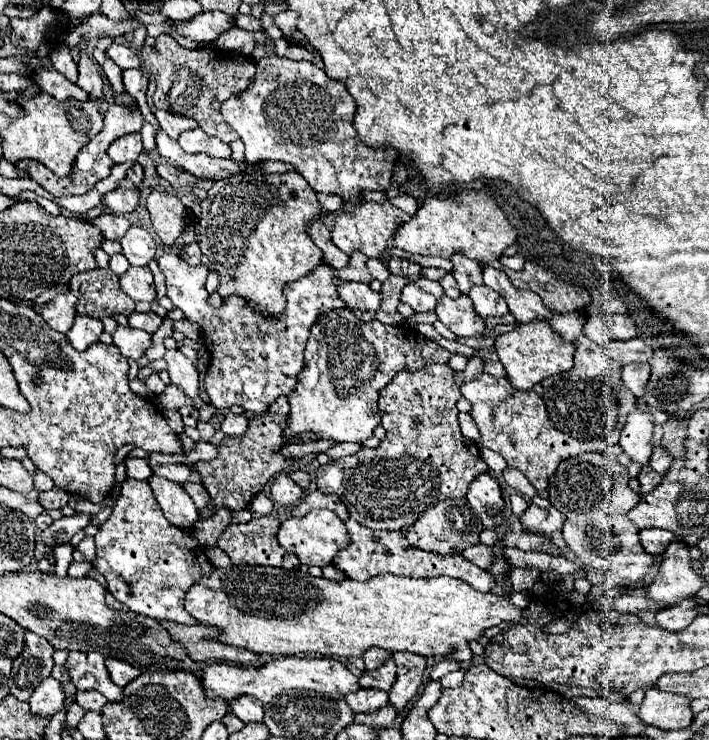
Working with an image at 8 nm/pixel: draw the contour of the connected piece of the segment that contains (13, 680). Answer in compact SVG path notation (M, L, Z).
M27 632L25 636L27 644L23 650L23 656L19 660L13 660L13 672L9 676L9 688L11 694L17 696L17 700L29 700L31 692L47 678L51 676L53 668L53 652L51 644L47 644L41 636L35 636L33 632Z

